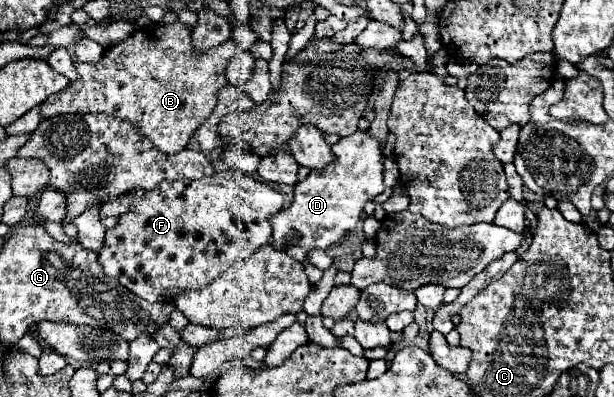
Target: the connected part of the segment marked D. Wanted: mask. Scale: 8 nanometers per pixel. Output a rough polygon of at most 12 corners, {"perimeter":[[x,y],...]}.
{"perimeter":[[357,130],[297,182],[271,244],[301,264],[385,190],[381,140]]}

